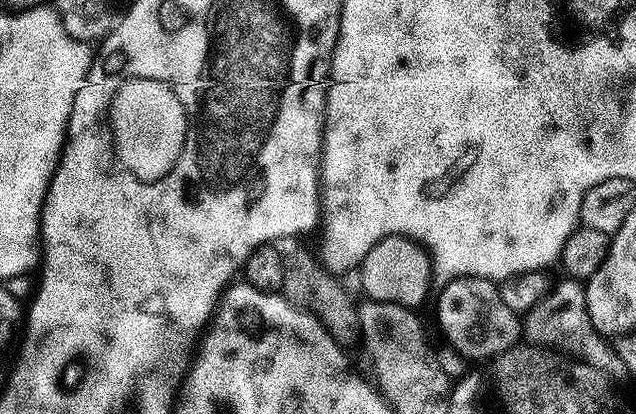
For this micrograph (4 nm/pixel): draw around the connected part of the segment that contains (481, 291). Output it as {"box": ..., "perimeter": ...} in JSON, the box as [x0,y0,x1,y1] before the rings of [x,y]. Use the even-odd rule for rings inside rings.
{"box":[439,278,521,359],"perimeter":[[[454,278],[439,293],[439,326],[451,346],[467,358],[494,359],[521,338],[521,318],[505,304],[502,289],[488,278]]]}

